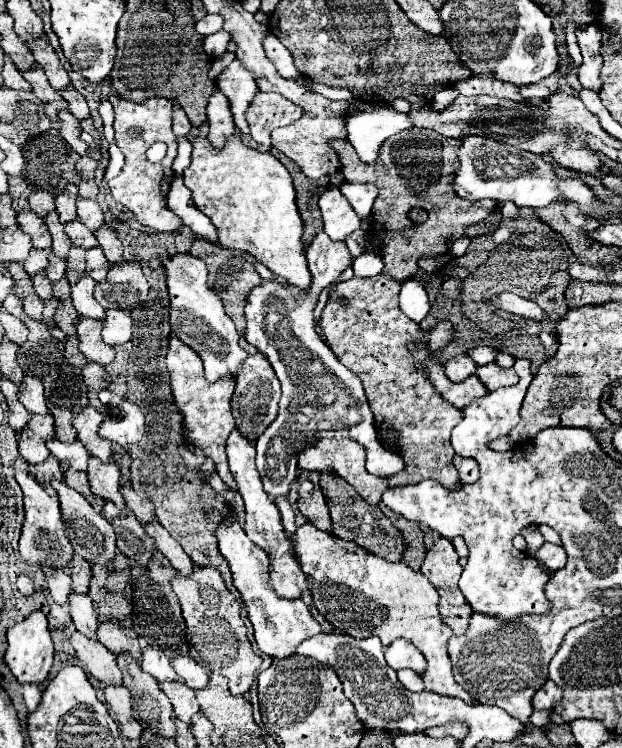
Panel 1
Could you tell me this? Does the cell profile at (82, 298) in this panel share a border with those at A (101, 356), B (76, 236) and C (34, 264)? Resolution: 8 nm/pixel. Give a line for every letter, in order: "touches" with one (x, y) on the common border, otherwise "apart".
A: touches (91, 317)
B: apart
C: apart

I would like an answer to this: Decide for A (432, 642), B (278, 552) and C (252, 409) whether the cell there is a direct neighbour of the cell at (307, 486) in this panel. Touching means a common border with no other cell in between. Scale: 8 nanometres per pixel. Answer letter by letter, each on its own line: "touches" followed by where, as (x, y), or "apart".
A: touches (318, 528)
B: apart
C: apart

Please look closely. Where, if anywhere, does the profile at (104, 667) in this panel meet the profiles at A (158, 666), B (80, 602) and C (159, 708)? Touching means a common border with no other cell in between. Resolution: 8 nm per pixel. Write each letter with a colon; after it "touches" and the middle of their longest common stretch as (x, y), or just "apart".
A: apart
B: touches (84, 634)
C: touches (119, 668)

